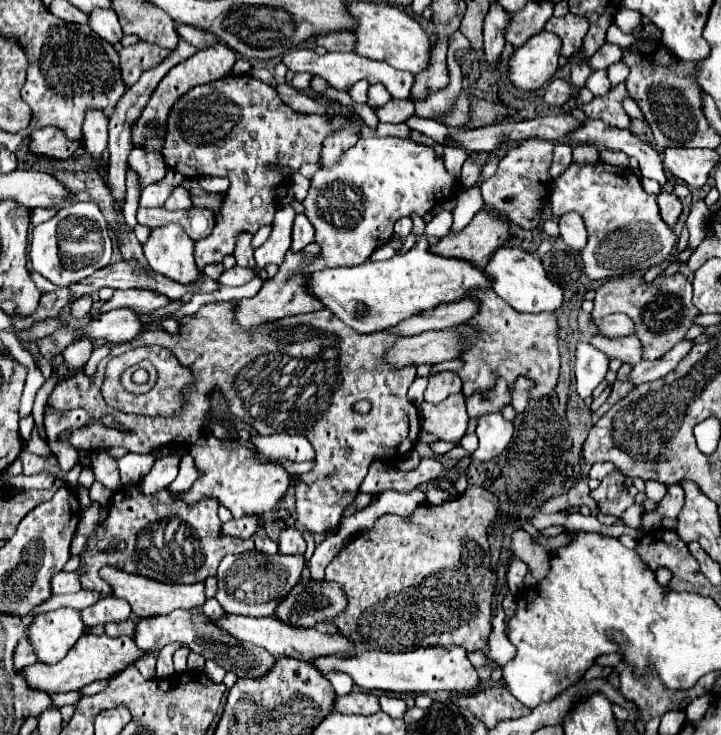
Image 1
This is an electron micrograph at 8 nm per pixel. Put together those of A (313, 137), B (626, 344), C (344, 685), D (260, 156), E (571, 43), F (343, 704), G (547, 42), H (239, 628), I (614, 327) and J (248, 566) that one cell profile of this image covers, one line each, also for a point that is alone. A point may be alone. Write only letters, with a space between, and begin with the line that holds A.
A D
B
C
E
F
G
H
I
J

